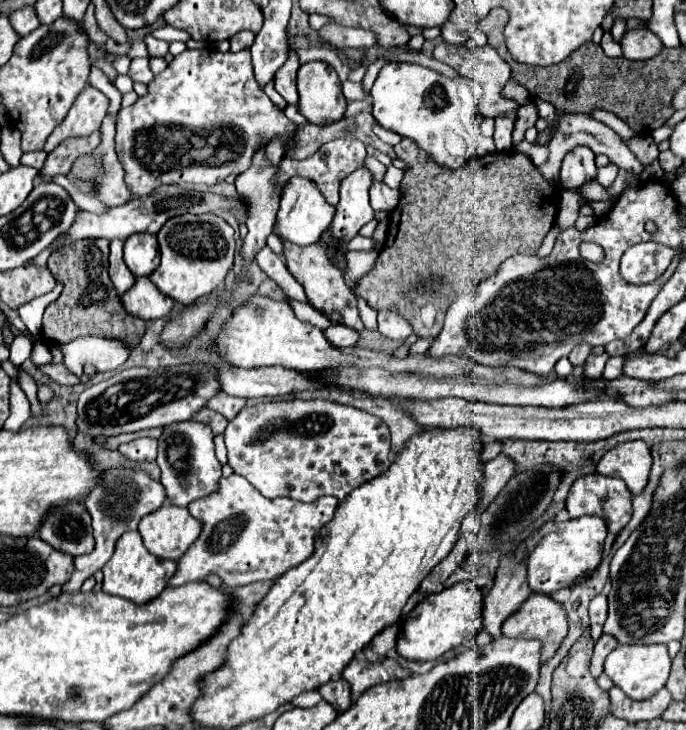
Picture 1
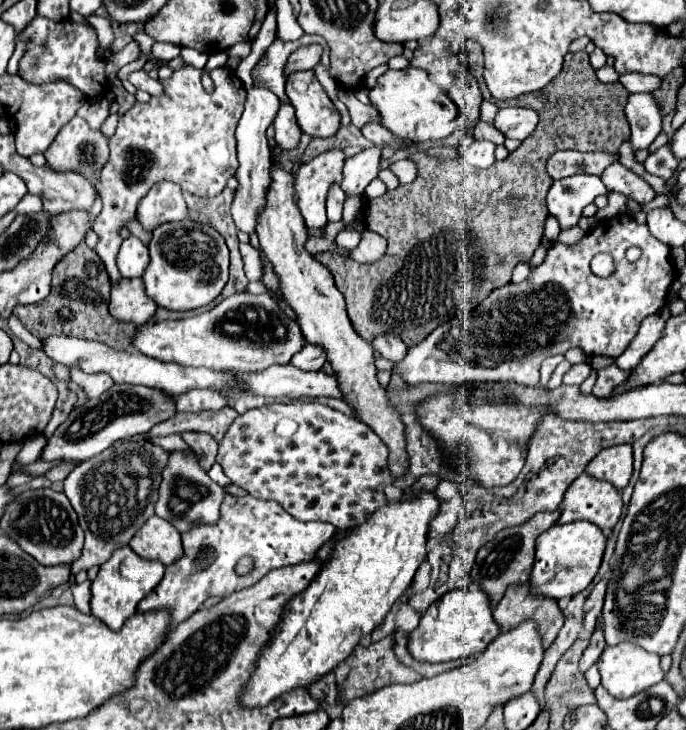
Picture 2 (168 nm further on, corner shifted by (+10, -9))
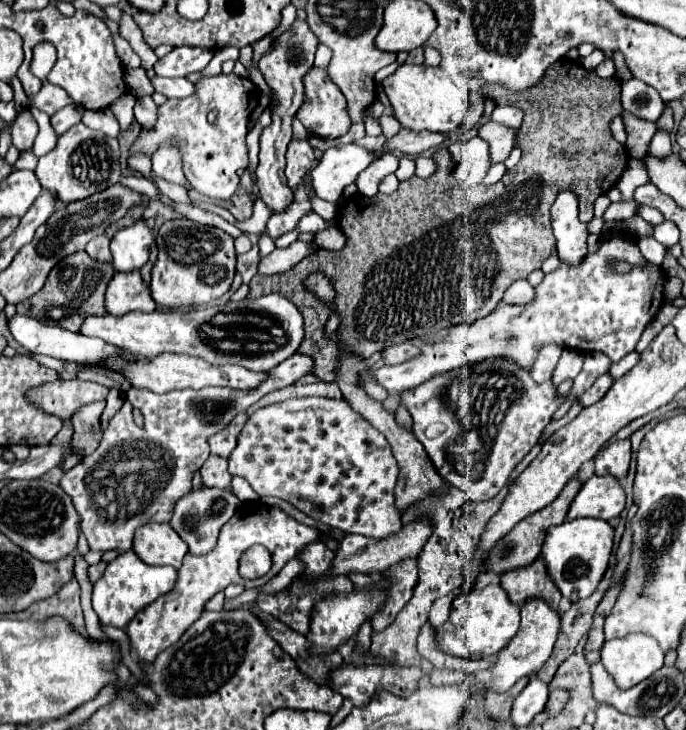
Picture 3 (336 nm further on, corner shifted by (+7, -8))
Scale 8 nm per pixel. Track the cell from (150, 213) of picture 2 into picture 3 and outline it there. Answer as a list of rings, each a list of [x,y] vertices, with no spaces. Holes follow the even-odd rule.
[[[173,141],[165,143],[159,147],[159,151],[153,155],[153,173],[169,183],[177,183],[177,185],[187,185],[187,179],[183,177],[183,171],[181,171],[181,155],[175,147]]]

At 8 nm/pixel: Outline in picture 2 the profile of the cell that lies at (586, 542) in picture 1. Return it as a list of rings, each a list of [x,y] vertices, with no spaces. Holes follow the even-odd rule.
[[[590,522],[554,524],[536,540],[536,560],[530,574],[532,590],[536,594],[544,594],[556,600],[564,596],[576,596],[594,580],[604,556],[604,548],[606,536],[596,524]]]

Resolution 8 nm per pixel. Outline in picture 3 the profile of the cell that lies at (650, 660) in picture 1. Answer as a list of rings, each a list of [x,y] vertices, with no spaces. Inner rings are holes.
[[[627,635],[625,639],[605,641],[601,663],[615,679],[619,689],[629,689],[663,667],[663,651],[647,635]]]

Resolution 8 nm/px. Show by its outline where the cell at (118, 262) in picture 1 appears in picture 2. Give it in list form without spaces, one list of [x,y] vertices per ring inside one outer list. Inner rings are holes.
[[[192,66],[176,70],[172,78],[164,80],[166,94],[154,96],[148,104],[134,104],[120,118],[116,134],[108,140],[110,158],[100,174],[104,208],[94,220],[94,232],[100,238],[96,252],[102,258],[112,284],[122,278],[116,268],[116,254],[122,244],[120,230],[128,220],[134,220],[138,202],[154,184],[170,180],[194,196],[212,198],[226,188],[228,178],[238,170],[234,130],[242,116],[246,90],[230,68],[216,68],[210,74],[214,90],[206,92],[200,82],[202,70]]]

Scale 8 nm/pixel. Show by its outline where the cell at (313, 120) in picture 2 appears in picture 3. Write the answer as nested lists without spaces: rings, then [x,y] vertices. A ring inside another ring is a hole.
[[[313,67],[305,77],[305,99],[297,111],[297,119],[311,135],[335,139],[349,131],[351,121],[347,115],[347,103],[335,83],[323,69]]]

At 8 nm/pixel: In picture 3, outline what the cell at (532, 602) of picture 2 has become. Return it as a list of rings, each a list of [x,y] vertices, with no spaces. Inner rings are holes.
[[[541,557],[535,563],[531,563],[529,567],[521,567],[521,569],[513,569],[513,571],[503,573],[501,587],[507,591],[509,599],[519,607],[525,605],[525,599],[539,597],[553,611],[559,611],[561,593],[551,583],[551,577],[549,577]]]

